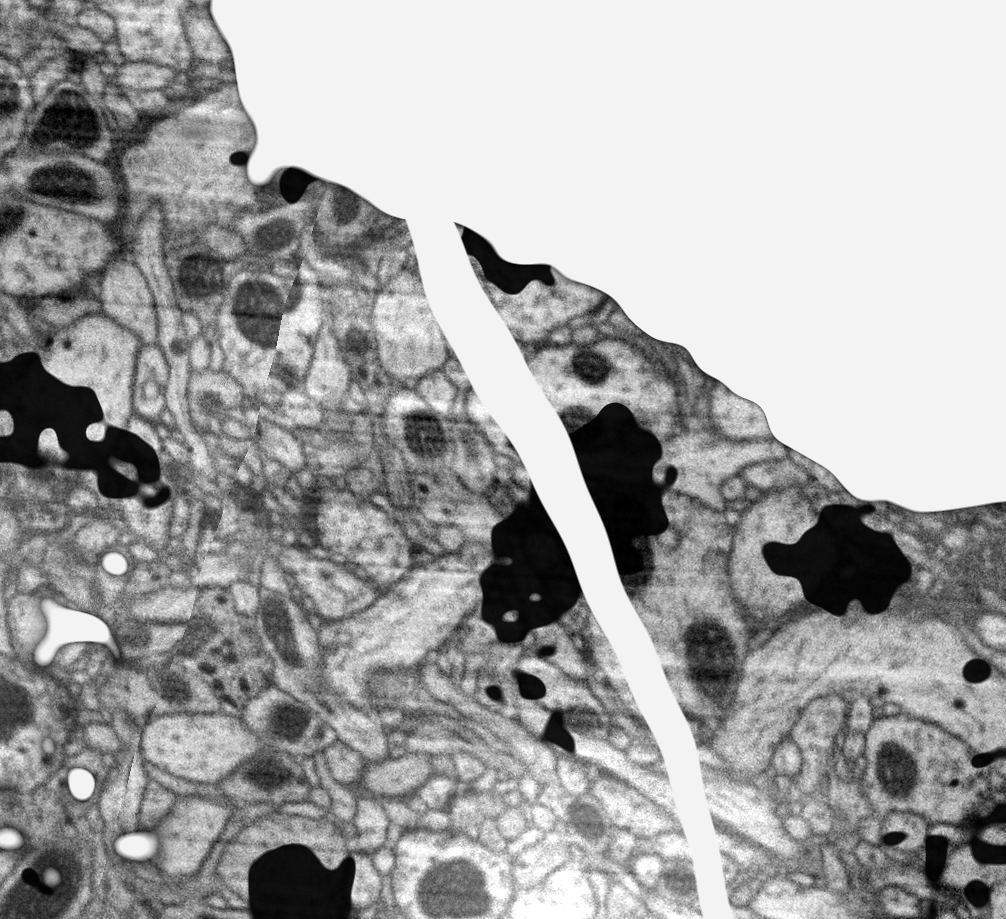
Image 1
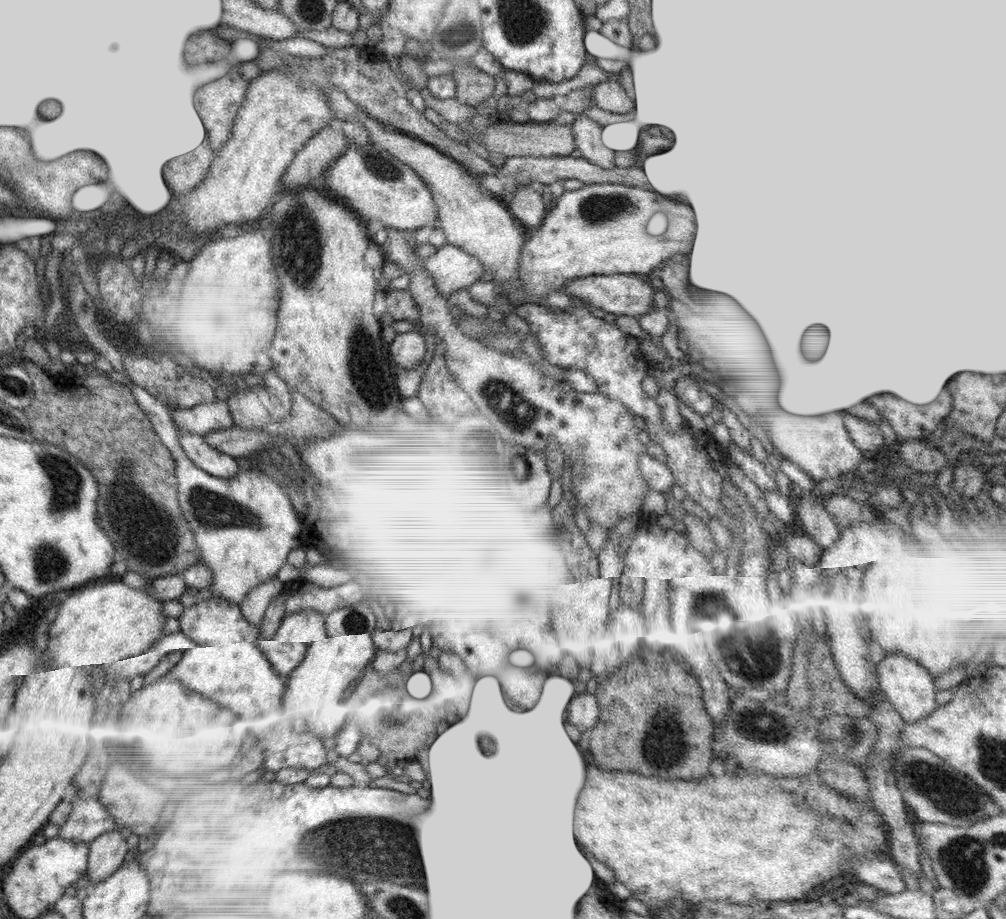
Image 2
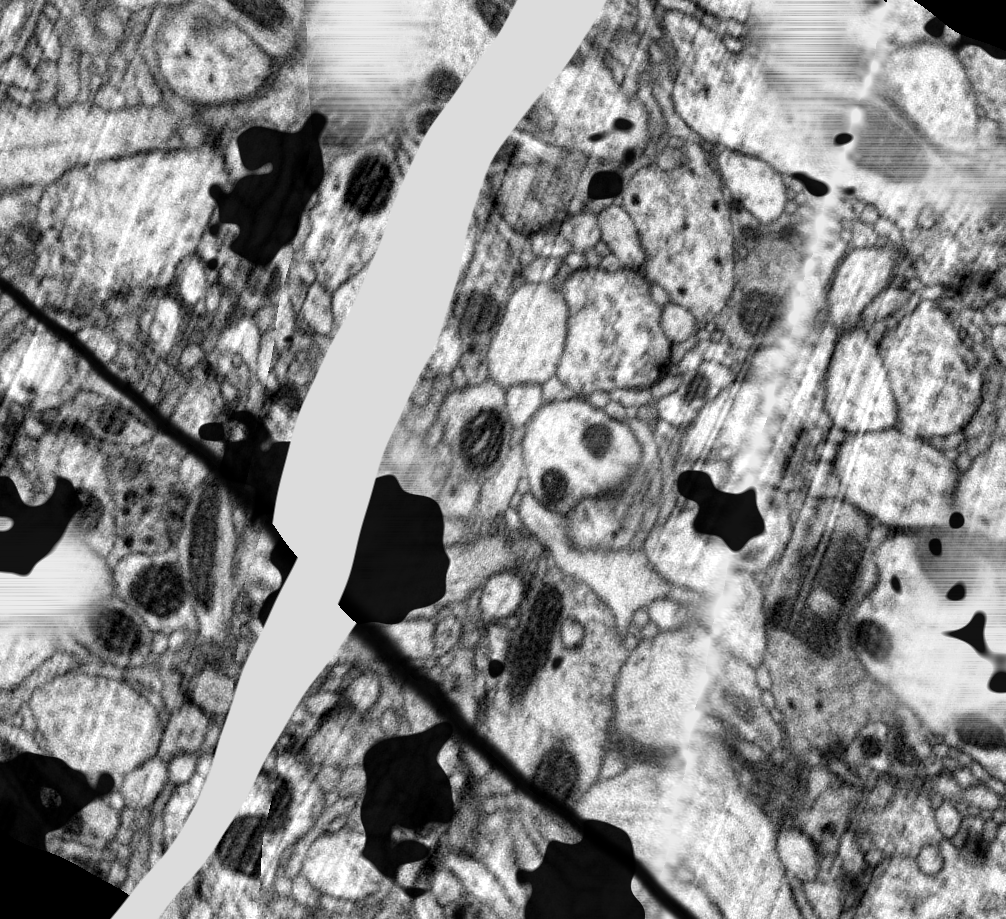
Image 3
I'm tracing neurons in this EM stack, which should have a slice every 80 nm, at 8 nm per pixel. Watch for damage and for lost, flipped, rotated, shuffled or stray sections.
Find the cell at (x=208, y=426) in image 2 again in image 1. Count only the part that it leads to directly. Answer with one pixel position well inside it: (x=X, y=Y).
(x=773, y=475)

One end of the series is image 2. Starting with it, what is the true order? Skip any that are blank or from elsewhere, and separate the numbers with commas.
2, 1, 3

